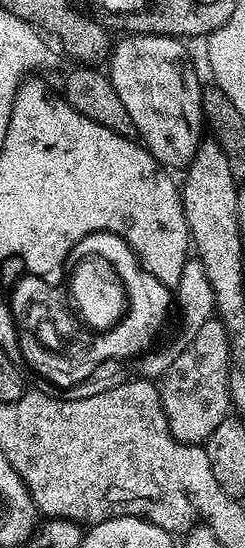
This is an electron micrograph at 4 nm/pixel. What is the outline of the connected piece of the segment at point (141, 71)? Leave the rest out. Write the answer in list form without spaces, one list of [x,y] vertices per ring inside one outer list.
[[[141,33],[121,36],[121,41],[111,46],[106,62],[106,72],[112,78],[114,91],[122,99],[130,119],[134,119],[139,140],[152,157],[169,171],[187,170],[194,159],[200,142],[206,133],[204,108],[200,102],[202,84],[194,66],[188,62],[188,53],[184,50],[185,42],[179,37],[161,37],[159,33]]]

